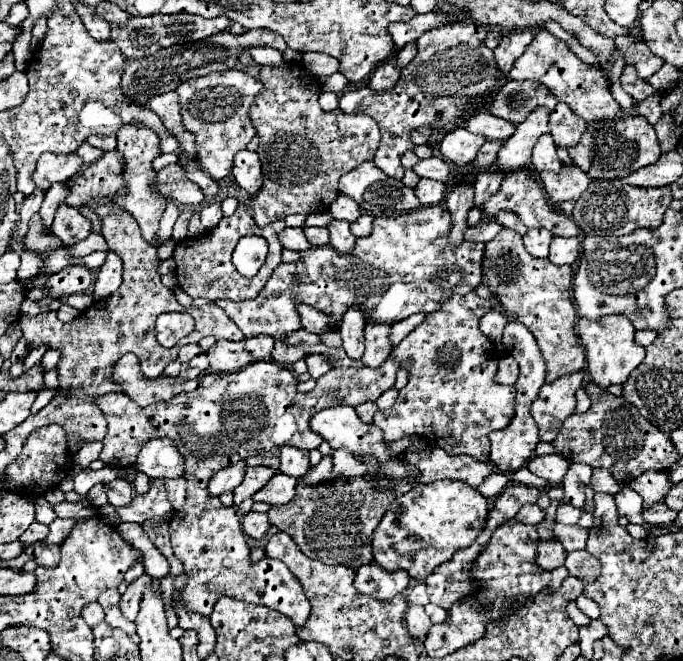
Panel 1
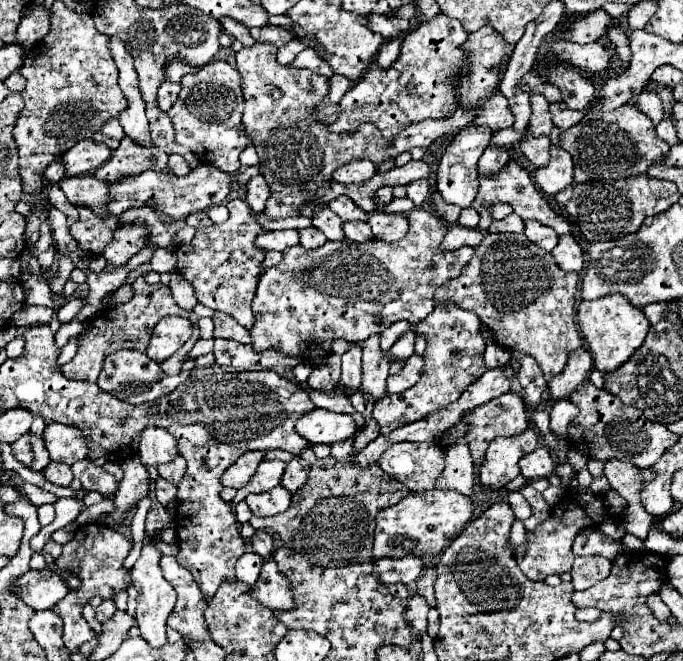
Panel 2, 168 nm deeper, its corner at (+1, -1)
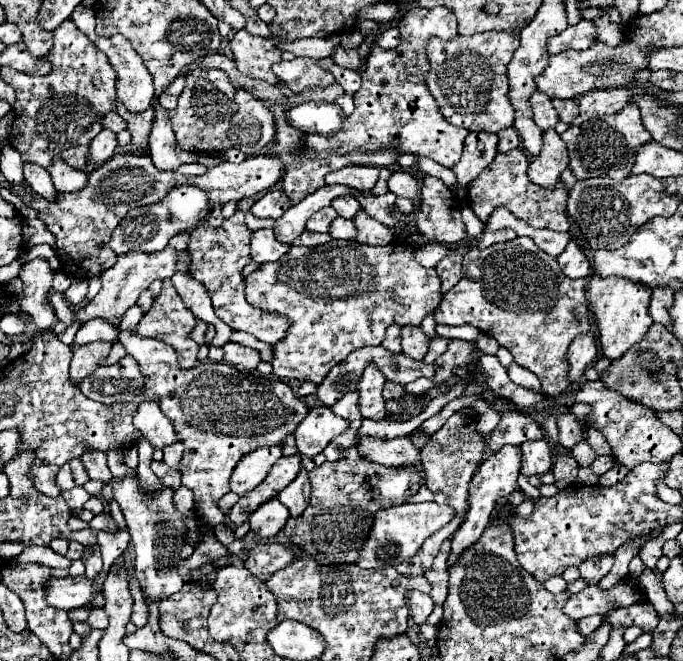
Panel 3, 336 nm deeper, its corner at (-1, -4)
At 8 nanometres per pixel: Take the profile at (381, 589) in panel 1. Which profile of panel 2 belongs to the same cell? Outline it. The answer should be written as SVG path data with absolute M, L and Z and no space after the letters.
M406 556L400 560L382 560L374 562L374 574L378 574L378 580L384 584L412 584L420 578L424 570L424 560L418 556Z

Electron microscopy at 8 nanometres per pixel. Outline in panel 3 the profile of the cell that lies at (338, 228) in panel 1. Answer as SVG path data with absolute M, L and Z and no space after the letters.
M324 207L320 209L316 215L312 215L306 223L306 229L308 231L314 231L314 233L328 233L330 231L330 225L332 221L338 217L338 213L332 209L332 207Z

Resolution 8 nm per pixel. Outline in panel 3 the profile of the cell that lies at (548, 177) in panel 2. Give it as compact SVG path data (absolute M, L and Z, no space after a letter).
M554 129L544 133L542 153L530 161L528 177L540 187L552 187L558 183L562 171L568 169L568 149Z

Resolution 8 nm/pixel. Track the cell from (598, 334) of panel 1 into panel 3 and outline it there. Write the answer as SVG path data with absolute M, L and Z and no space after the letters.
M592 277L588 283L588 301L598 327L598 341L602 347L602 355L610 361L620 359L632 345L642 341L652 319L648 315L648 301L652 291L646 285L632 283L628 279L600 279Z

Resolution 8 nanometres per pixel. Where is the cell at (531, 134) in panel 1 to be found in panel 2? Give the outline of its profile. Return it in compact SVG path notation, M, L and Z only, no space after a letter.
M532 94L530 96L530 106L532 106L532 116L530 116L530 132L534 136L542 136L542 134L550 134L550 130L554 128L552 124L552 116L548 110L548 102L546 98L542 98L540 94Z

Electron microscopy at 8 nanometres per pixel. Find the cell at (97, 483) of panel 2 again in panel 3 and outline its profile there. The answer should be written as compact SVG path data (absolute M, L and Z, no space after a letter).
M86 451L82 455L82 463L84 463L84 469L88 473L90 479L94 481L102 481L102 483L108 483L112 479L110 475L110 469L106 465L106 455L104 453L94 453L94 451Z

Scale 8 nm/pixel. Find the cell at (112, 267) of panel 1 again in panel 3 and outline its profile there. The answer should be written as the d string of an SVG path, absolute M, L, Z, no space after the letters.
M176 187L172 189L164 201L148 207L138 207L130 209L128 215L120 221L120 225L114 229L110 247L116 255L122 253L156 253L168 245L168 241L182 231L192 231L204 217L208 215L210 205L208 205L208 195L196 187Z

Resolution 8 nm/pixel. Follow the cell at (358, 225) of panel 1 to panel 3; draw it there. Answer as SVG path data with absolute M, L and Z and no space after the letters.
M338 217L334 219L332 223L332 229L330 229L330 235L334 239L354 239L356 237L356 227L350 219L344 219L344 217Z

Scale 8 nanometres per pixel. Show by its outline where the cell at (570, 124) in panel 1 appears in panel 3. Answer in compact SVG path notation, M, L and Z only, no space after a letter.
M552 99L552 105L558 111L560 121L566 125L570 125L578 117L578 99L566 99L566 101Z

